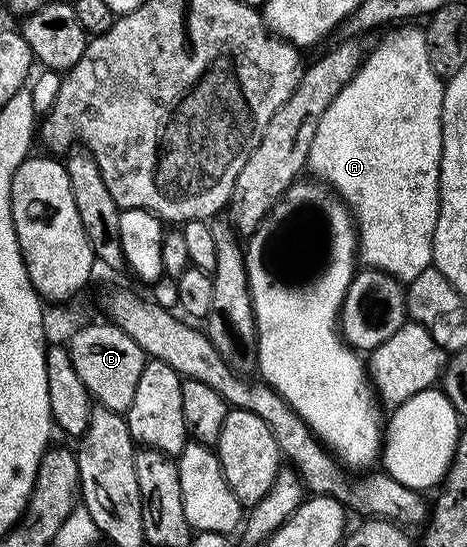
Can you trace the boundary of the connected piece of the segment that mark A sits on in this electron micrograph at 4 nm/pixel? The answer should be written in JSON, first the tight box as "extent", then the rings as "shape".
{"extent":[307,27,445,283],"shape":[[[399,27],[396,33],[391,33],[375,50],[368,52],[364,56],[362,65],[357,72],[353,75],[351,79],[344,85],[344,89],[340,91],[332,103],[329,104],[328,109],[323,115],[321,115],[319,122],[315,125],[313,132],[310,134],[311,141],[309,141],[309,151],[307,157],[307,165],[309,169],[315,173],[314,176],[318,180],[328,184],[336,193],[342,197],[343,201],[347,204],[347,208],[351,210],[351,216],[355,219],[355,224],[357,226],[357,236],[359,238],[359,248],[357,250],[357,257],[364,266],[379,269],[382,273],[389,273],[392,277],[398,279],[398,281],[404,283],[410,283],[413,279],[417,279],[417,275],[421,275],[421,271],[432,268],[433,262],[431,256],[433,255],[433,231],[437,227],[437,219],[439,218],[439,172],[441,171],[441,155],[443,154],[443,91],[445,88],[444,78],[437,75],[437,71],[433,71],[433,63],[429,63],[429,51],[427,50],[427,34],[422,28],[419,29],[405,29],[409,27]]]}

